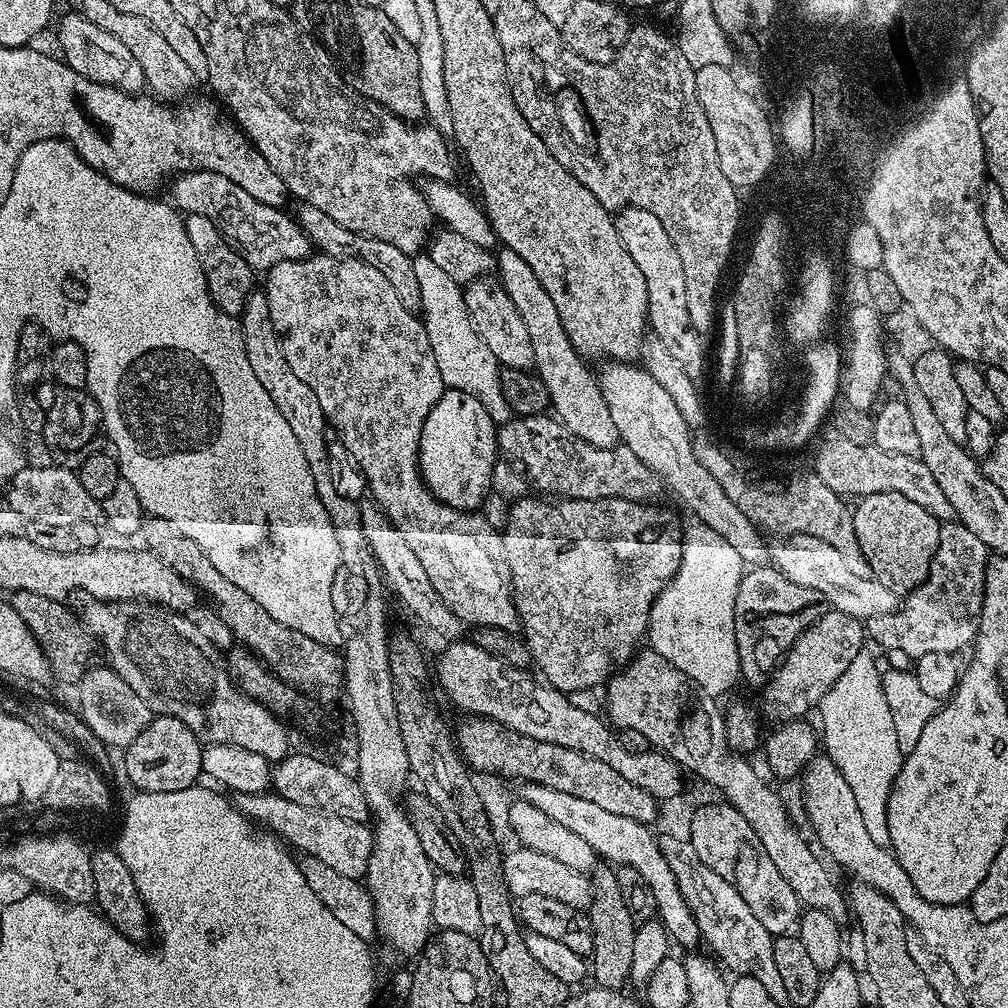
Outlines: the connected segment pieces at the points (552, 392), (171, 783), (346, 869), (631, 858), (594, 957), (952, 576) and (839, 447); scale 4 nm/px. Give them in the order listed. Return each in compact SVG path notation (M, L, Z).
M506 247L499 249L494 264L500 273L500 285L514 302L518 314L522 314L522 322L526 322L526 332L530 334L530 346L534 346L534 372L542 378L548 391L548 402L555 419L564 425L565 430L576 439L586 442L595 448L614 448L620 443L618 426L614 426L614 418L610 414L610 406L606 406L606 398L602 398L600 381L587 368L585 357L574 350L566 330L562 326L562 318L558 318L558 306L542 290L542 282L530 266L514 250Z
M156 716L134 738L134 742L123 749L124 772L133 784L133 789L145 792L169 792L170 790L186 790L201 779L204 767L202 741L196 737L194 730L173 716Z
M272 790L254 794L241 792L235 797L234 803L236 809L248 817L249 821L257 825L265 824L270 831L277 832L272 834L279 837L285 845L297 844L301 853L318 858L318 862L326 862L326 866L338 870L338 874L360 880L367 873L374 835L367 823L338 818L338 814L326 814L326 810L310 810L310 806L297 806L294 802L277 796Z
M521 783L519 788L518 796L521 801L537 807L554 822L566 826L566 830L578 834L578 838L583 838L586 846L594 849L601 861L611 862L616 866L625 864L638 870L638 874L642 874L646 882L648 891L652 893L652 903L660 923L675 943L676 940L680 944L701 943L695 914L691 912L690 906L679 892L674 872L670 870L666 858L663 857L657 837L655 835L652 837L653 829L649 825L634 822L634 818L622 818L622 814L609 814L594 802L586 802L586 798L574 798L574 794L565 794L562 790L550 790L548 786Z
M597 866L590 873L592 882L592 903L587 908L588 917L592 923L594 946L590 953L590 976L599 987L613 990L623 989L629 983L630 961L634 955L634 934L638 920L628 909L628 904L622 902L622 886L618 886L616 868L612 866Z
M961 523L956 528L941 531L940 544L936 548L934 558L930 562L927 578L915 588L913 592L903 597L902 603L892 613L892 628L896 622L900 623L900 632L892 632L888 628L888 636L892 636L892 644L888 644L884 652L904 648L903 653L925 652L925 654L953 654L959 653L959 648L967 649L976 639L978 622L982 614L982 598L984 597L984 575L990 559L990 549L984 545L975 534L970 534L966 526Z
M837 438L829 444L824 444L820 448L820 453L816 456L816 466L814 472L830 488L843 498L859 498L870 494L882 494L883 492L897 492L902 494L902 498L910 498L910 502L918 502L922 510L926 510L934 519L947 522L953 519L950 502L946 502L946 494L938 487L938 482L934 482L934 474L930 474L930 469L926 462L922 462L919 456L907 456L906 454L890 454L890 450L882 450L874 443L855 444L853 440Z

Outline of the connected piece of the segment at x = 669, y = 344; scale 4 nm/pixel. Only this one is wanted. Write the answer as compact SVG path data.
M622 208L615 213L614 219L618 238L622 238L622 246L626 246L638 270L642 270L642 278L646 278L651 335L659 338L674 362L686 370L690 382L703 385L704 375L710 372L710 356L708 360L708 352L704 349L705 337L690 322L690 309L686 306L690 278L682 270L682 258L670 234L666 234L666 226L662 226L662 222L658 222L650 210L641 208Z

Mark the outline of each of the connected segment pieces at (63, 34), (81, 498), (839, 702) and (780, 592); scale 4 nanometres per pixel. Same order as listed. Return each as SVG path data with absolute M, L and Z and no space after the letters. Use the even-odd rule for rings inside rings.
M68 10L60 20L56 36L60 39L59 55L76 71L81 81L92 80L93 85L105 84L129 94L139 93L145 87L144 71L142 66L138 66L134 54L130 54L130 50L122 46L114 34L106 34L102 26L94 26L94 22L80 15L79 11Z
M52 466L56 468L28 468L21 467L18 474L9 482L6 489L6 503L21 515L22 521L28 524L41 524L42 526L66 526L71 528L74 522L94 522L100 524L104 519L104 510L101 501L91 497L86 492L77 473L68 466Z
M865 650L846 666L842 678L826 690L818 709L819 727L822 729L822 748L832 759L834 766L842 770L854 798L858 801L858 811L862 813L862 823L866 826L871 840L877 846L891 849L890 826L886 820L890 790L900 773L902 755L898 748L897 733L894 731L893 717L883 694L882 668Z
M752 566L740 579L738 594L734 598L734 638L738 642L738 662L743 683L763 686L780 666L784 655L794 646L796 639L812 625L822 611L822 598L806 586L798 586L774 566Z

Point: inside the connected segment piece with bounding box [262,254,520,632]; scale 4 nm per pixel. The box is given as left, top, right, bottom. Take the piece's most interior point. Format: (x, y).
(345, 333)

